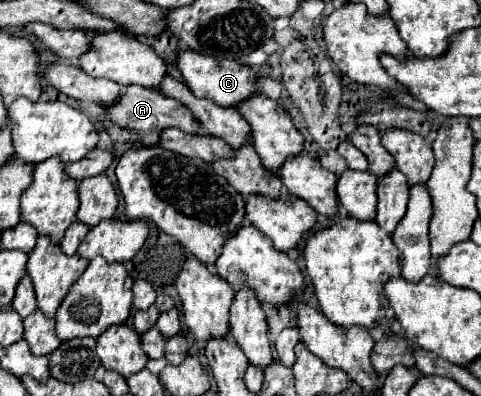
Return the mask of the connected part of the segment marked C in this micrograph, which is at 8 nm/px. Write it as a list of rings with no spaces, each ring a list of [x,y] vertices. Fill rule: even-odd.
[[[179,51],[177,67],[179,67],[181,75],[185,77],[185,83],[193,91],[193,95],[197,95],[201,99],[209,99],[221,107],[237,107],[251,95],[259,93],[259,87],[257,87],[259,77],[251,71],[251,67],[241,65],[237,61],[213,59],[209,55],[201,55],[195,51]]]

